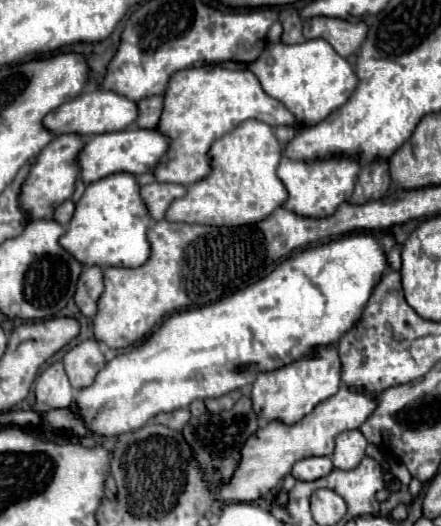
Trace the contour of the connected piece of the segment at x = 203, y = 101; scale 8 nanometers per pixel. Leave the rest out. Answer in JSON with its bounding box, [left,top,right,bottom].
[154,67,294,185]

